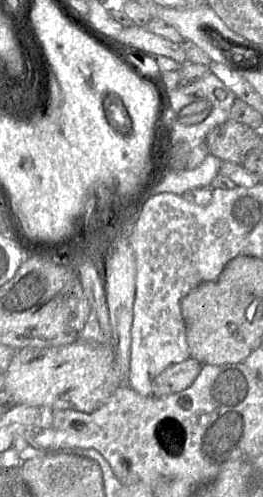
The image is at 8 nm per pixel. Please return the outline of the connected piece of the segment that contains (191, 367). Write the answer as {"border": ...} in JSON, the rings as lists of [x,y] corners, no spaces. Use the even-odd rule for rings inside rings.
{"border":[[[189,357],[161,372],[153,382],[155,397],[163,397],[188,388],[198,377],[203,364]]]}

